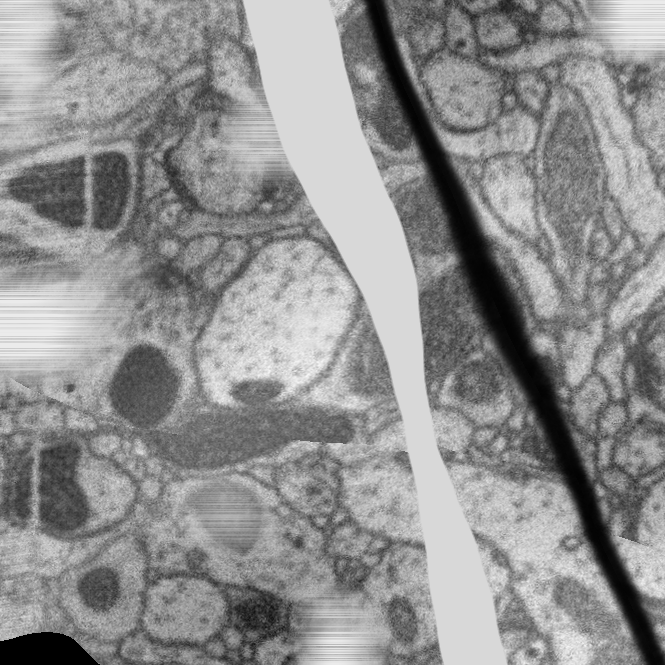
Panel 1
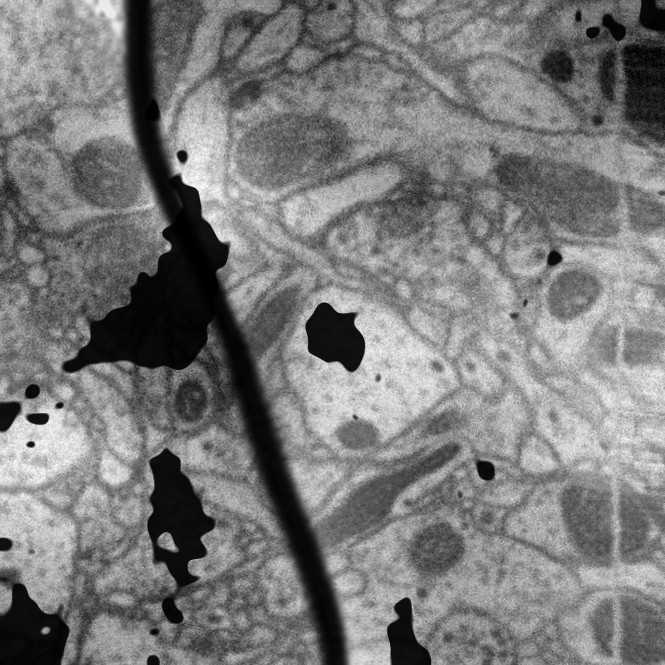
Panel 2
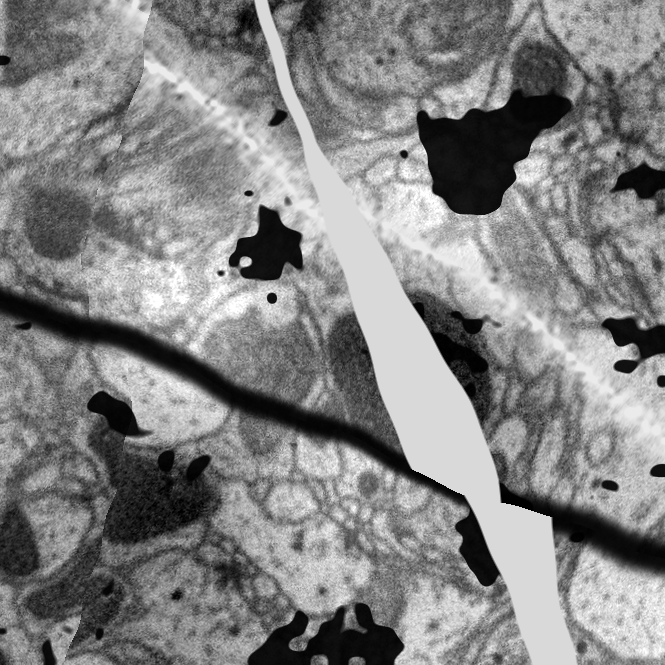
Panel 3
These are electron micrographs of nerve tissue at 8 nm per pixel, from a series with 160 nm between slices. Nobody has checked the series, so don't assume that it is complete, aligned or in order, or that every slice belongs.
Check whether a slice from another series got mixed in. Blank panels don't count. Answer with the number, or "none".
none

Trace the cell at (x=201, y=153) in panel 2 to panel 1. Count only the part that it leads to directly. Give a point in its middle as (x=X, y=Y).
(x=503, y=180)

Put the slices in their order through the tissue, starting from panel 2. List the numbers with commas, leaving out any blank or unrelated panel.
2, 1, 3

